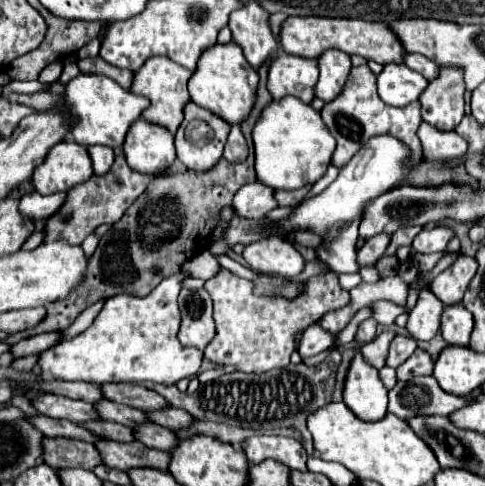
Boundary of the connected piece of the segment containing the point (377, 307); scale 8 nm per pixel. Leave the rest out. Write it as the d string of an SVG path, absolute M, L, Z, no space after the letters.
M376 301L370 305L372 317L382 325L392 325L394 319L402 313L406 313L406 305L396 305L392 301Z

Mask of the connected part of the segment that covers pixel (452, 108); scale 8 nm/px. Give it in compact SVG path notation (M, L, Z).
M440 69L440 77L430 81L418 99L422 105L422 121L440 131L454 131L464 117L464 91L460 69Z

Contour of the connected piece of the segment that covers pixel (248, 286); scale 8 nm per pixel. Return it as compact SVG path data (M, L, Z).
M326 263L322 265L328 271L306 279L304 289L296 299L256 295L252 281L240 279L228 269L222 269L214 279L206 281L204 287L214 299L216 335L210 345L206 345L204 357L216 365L236 365L244 373L264 373L276 367L286 367L294 351L294 335L322 319L328 311L340 309L350 301L350 293L338 283L338 273Z

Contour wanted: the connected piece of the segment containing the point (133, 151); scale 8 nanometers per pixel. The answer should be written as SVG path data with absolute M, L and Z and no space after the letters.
M138 119L134 125L130 125L130 133L126 133L122 149L128 165L134 171L150 175L166 171L176 159L174 135L168 129L144 119Z

